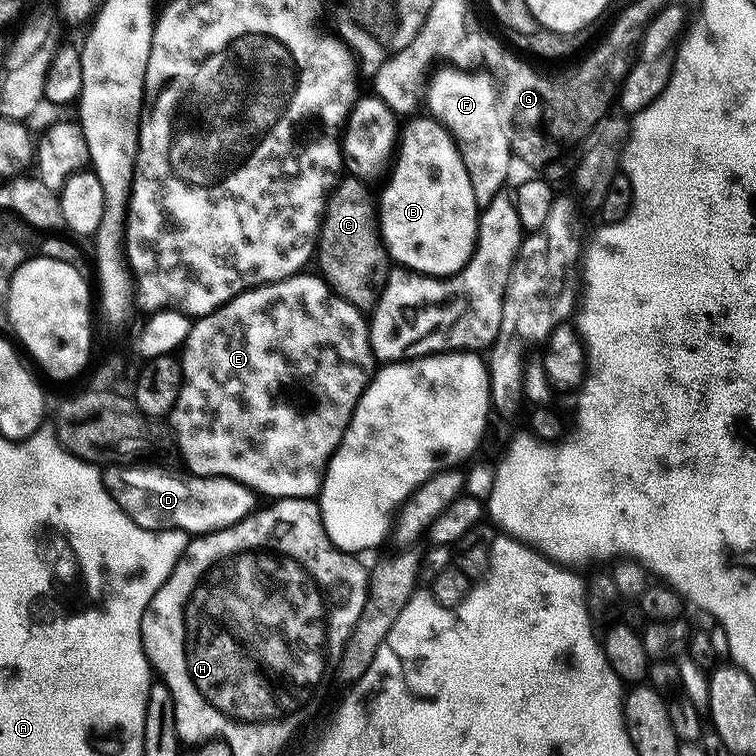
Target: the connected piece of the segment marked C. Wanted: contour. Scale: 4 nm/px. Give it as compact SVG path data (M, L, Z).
M345 175L336 181L327 204L324 205L324 219L320 221L320 235L318 237L318 260L320 256L319 275L328 283L336 295L342 297L350 306L358 311L368 314L376 307L380 300L382 290L388 281L390 271L390 257L388 249L384 246L384 239L380 236L378 223L378 208L374 198L368 194L369 185L357 176Z

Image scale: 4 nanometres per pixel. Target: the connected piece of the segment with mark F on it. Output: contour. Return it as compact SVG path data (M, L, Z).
M450 66L443 68L433 73L426 88L429 113L450 133L470 176L476 205L483 208L503 191L512 162L509 140L498 119L498 90L493 77L487 73L474 74Z

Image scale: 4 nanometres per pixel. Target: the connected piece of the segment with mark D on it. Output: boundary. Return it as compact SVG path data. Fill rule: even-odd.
M110 464L103 469L102 477L114 502L143 528L181 528L189 534L217 532L252 515L258 504L257 493L225 476L171 476L160 468L136 467L140 466Z

